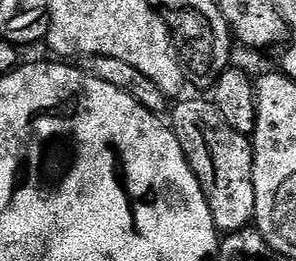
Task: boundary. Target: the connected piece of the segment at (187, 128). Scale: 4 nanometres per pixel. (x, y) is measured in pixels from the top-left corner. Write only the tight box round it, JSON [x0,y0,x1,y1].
[169,100,255,234]

